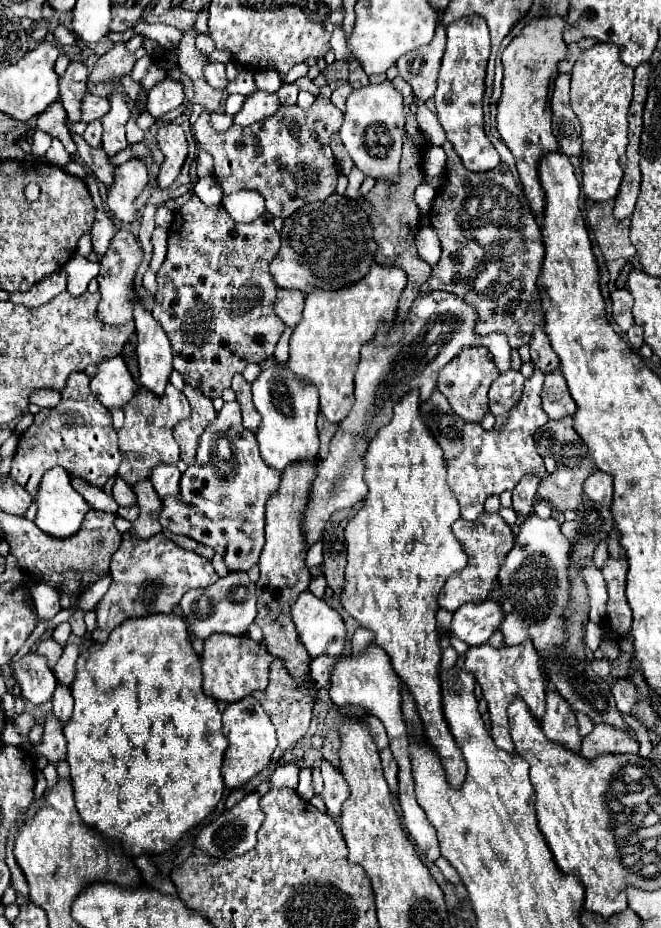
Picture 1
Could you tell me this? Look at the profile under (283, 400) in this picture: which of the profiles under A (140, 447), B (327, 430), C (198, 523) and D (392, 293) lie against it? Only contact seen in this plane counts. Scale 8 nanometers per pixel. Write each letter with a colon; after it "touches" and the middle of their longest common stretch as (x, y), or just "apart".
A: apart
B: touches (318, 436)
C: touches (263, 458)
D: touches (305, 382)

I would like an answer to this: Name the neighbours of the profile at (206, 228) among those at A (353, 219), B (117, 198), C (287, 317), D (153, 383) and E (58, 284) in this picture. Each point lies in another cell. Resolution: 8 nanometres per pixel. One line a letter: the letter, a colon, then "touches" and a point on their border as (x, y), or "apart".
A: touches (272, 259)
B: apart
C: touches (275, 312)
D: touches (167, 337)
E: apart

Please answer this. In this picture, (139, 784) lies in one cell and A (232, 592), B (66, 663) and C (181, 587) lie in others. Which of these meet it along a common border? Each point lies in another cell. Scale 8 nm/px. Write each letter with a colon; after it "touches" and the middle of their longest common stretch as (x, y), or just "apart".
A: touches (187, 628)
B: touches (75, 669)
C: touches (128, 619)

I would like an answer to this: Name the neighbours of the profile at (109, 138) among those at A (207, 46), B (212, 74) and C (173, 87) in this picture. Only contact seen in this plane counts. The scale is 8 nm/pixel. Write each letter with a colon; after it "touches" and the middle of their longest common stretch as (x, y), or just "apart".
A: apart
B: apart
C: apart

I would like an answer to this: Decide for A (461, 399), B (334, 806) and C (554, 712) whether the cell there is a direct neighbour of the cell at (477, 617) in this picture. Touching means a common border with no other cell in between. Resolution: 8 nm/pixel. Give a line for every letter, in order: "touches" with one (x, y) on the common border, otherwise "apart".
A: apart
B: apart
C: apart

